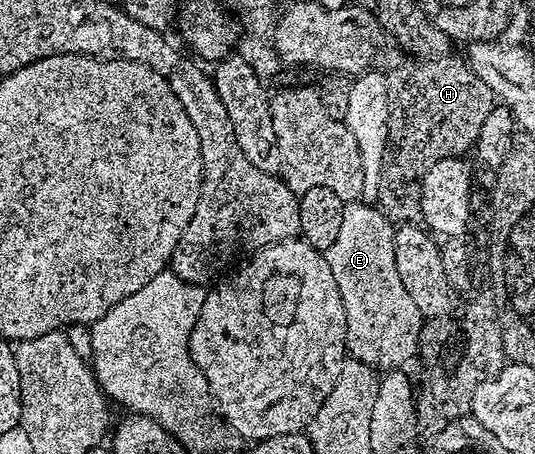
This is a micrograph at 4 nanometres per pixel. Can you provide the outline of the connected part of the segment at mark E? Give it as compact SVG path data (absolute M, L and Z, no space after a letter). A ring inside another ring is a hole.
M362 200L344 204L337 239L333 239L333 243L325 250L329 271L333 271L333 279L337 281L345 307L348 354L371 365L367 367L375 367L375 364L382 359L383 353L391 353L394 349L397 356L411 358L414 358L419 350L417 331L421 319L418 316L417 303L413 303L409 291L405 291L405 283L401 283L401 275L397 275L395 225L389 218L391 217L381 208L371 203L364 203Z

